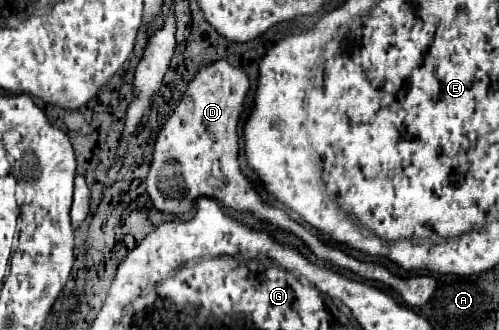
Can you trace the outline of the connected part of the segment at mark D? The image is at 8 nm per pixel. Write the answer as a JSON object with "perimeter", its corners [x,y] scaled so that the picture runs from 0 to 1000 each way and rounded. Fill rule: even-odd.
{"perimeter":[[[431,182],[427,194],[399,206],[399,218],[379,248],[375,279],[367,285],[363,309],[355,315],[351,339],[335,358],[335,370],[327,376],[311,424],[307,485],[303,485],[295,545],[291,545],[291,576],[311,636],[327,648],[375,648],[391,630],[395,600],[419,594],[435,606],[439,618],[447,618],[451,630],[463,630],[475,642],[499,642],[507,648],[507,661],[543,679],[551,697],[595,715],[635,782],[667,806],[699,818],[723,836],[727,848],[768,855],[772,867],[800,885],[800,897],[812,909],[820,933],[852,927],[876,867],[868,830],[832,827],[820,842],[800,842],[760,800],[719,794],[707,776],[695,776],[675,745],[647,739],[635,709],[587,673],[563,630],[523,612],[507,558],[479,515],[475,376],[479,376],[483,321],[495,291],[495,273],[499,273],[495,224],[483,218],[479,206],[467,206],[455,182]]]}

